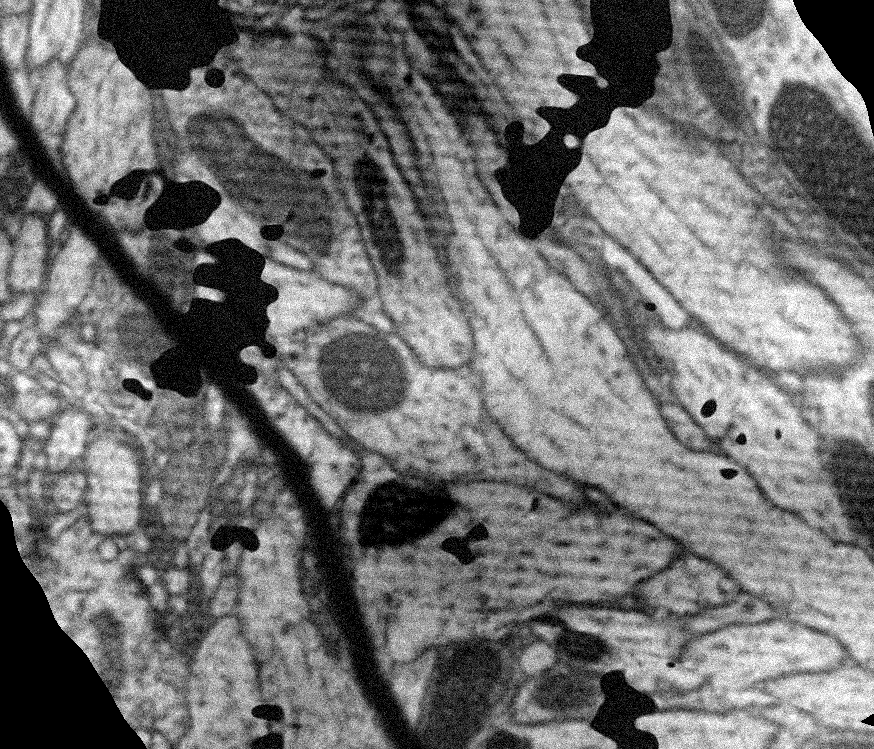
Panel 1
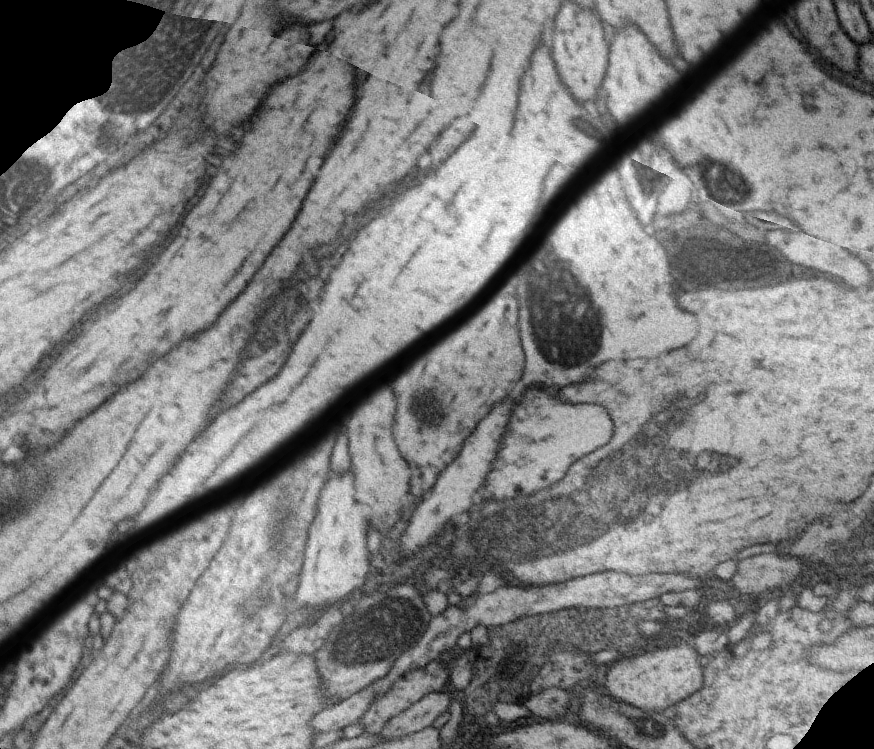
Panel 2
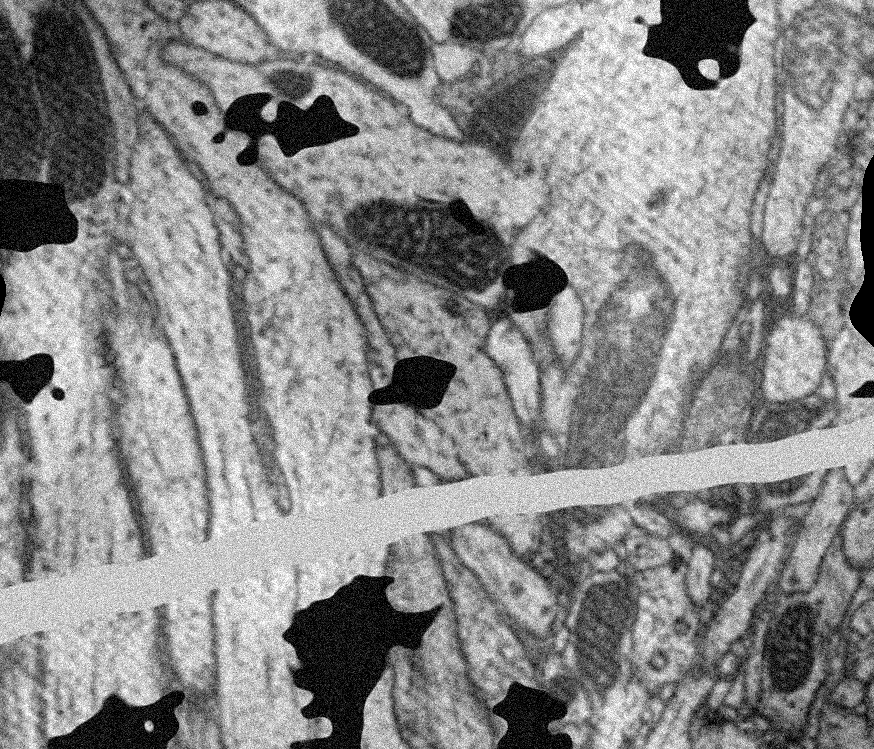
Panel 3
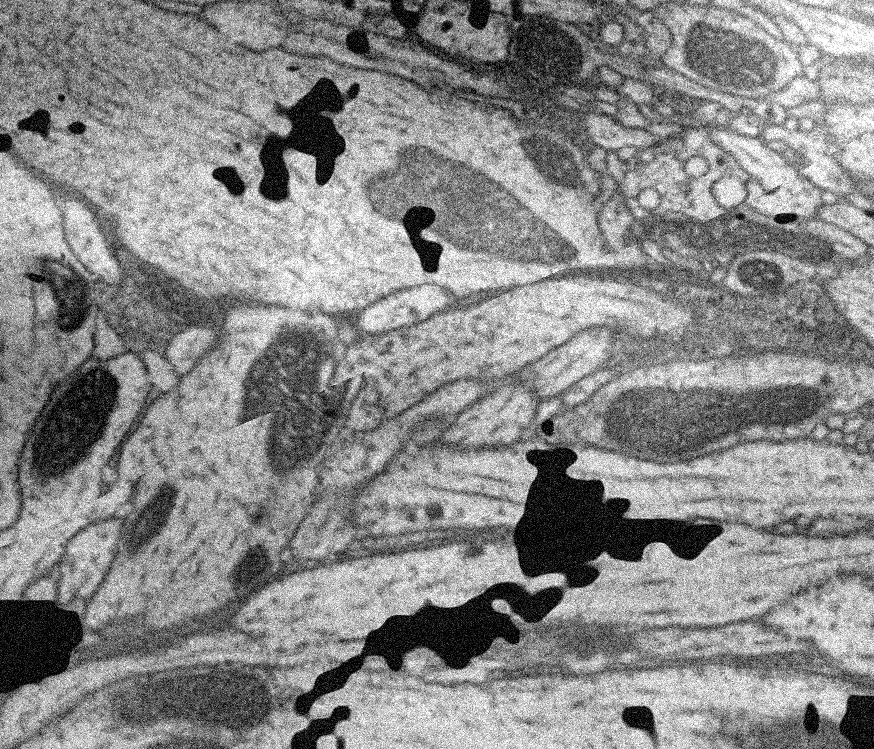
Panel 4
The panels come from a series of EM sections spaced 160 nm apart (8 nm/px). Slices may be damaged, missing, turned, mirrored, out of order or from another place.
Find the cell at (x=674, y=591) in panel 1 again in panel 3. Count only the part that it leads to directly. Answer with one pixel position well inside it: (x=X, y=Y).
(x=216, y=27)

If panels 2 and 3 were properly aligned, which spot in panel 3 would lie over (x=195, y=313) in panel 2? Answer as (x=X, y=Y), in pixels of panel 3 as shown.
(x=203, y=534)

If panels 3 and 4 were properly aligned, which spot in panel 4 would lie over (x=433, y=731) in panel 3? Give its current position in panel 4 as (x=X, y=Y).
(x=775, y=407)

